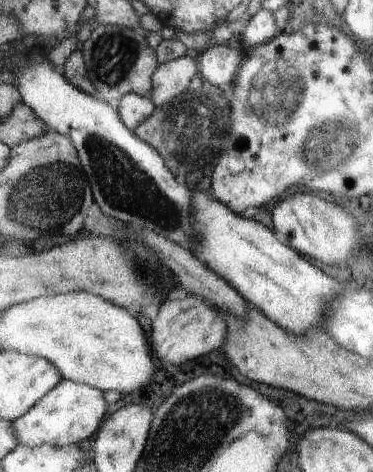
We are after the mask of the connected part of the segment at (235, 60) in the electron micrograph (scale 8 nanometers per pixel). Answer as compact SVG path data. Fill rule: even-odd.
M208 44L197 57L199 71L205 84L219 87L234 82L242 64L242 51L227 44Z

